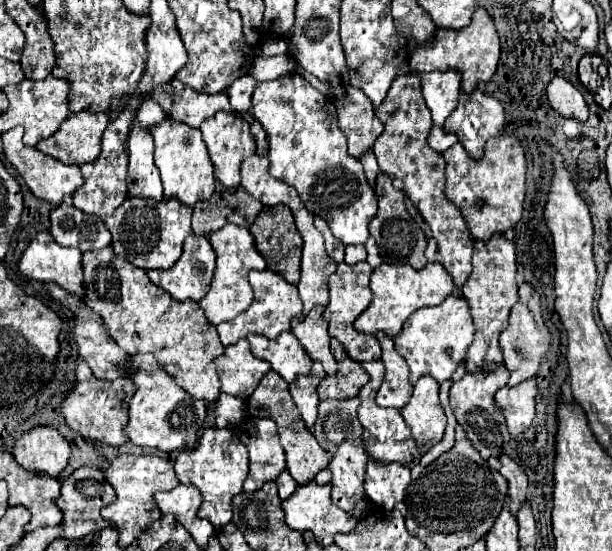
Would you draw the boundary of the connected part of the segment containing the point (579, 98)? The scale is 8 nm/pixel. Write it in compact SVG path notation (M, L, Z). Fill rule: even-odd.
M554 77L546 89L552 109L562 117L576 117L580 121L588 119L588 105L584 95L564 77Z

